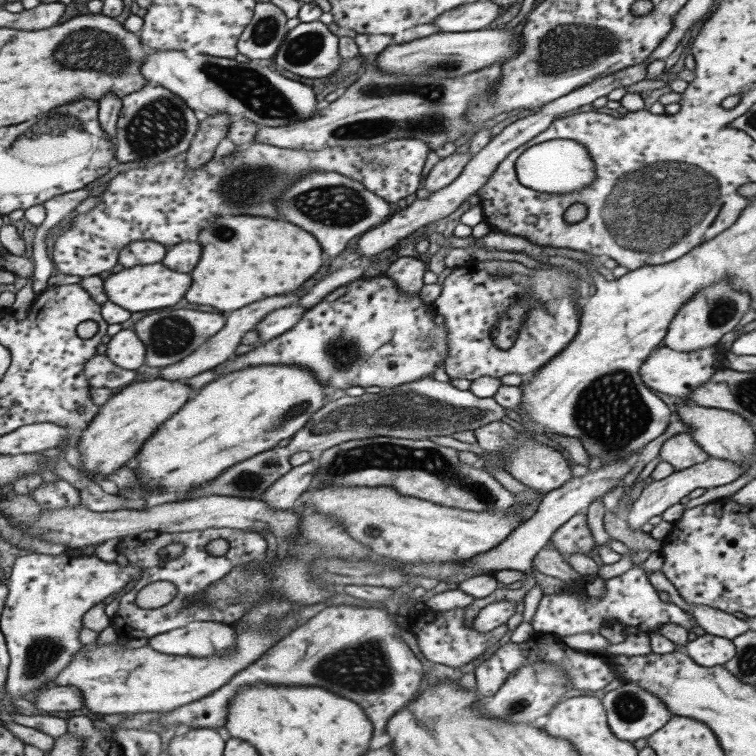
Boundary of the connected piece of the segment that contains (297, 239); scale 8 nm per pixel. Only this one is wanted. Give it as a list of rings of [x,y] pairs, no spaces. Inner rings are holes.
[[[208,215],[209,224],[197,232],[197,244],[201,244],[201,260],[189,272],[191,288],[185,292],[185,300],[191,304],[207,304],[217,310],[237,310],[255,300],[277,296],[279,292],[297,290],[311,274],[319,270],[321,248],[309,236],[309,232],[281,220],[257,218],[257,216],[215,216]]]

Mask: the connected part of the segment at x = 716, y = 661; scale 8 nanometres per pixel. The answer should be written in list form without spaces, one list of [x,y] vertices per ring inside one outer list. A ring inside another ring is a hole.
[[[705,633],[687,642],[683,646],[683,652],[695,664],[709,668],[723,665],[730,658],[733,658],[734,644],[727,638]]]

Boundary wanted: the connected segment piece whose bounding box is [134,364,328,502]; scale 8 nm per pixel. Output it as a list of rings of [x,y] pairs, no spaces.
[[[253,366],[253,368],[243,368],[237,372],[229,372],[219,376],[207,386],[203,386],[191,400],[183,404],[183,408],[173,414],[165,424],[157,428],[157,432],[145,440],[141,450],[137,452],[137,462],[134,464],[136,477],[140,486],[153,486],[159,488],[161,492],[175,494],[175,496],[165,496],[166,500],[185,500],[186,496],[193,491],[193,488],[205,484],[220,475],[225,468],[233,466],[243,460],[251,458],[268,451],[276,446],[279,440],[291,438],[306,422],[309,417],[317,412],[325,403],[325,394],[328,390],[321,384],[317,384],[312,372],[305,367],[297,366]]]

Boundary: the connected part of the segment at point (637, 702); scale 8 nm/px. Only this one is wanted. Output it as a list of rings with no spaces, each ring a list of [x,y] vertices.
[[[623,683],[606,692],[600,701],[605,709],[607,726],[613,736],[631,743],[641,738],[646,739],[659,730],[672,716],[667,707],[656,696],[653,696],[652,692],[647,692],[634,684]]]

